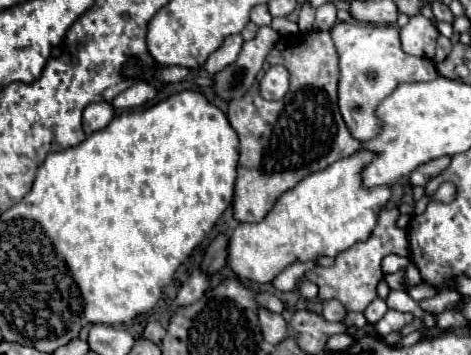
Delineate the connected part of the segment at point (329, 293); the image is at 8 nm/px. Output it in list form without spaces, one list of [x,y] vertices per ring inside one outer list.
[[[385,208],[379,214],[377,226],[373,228],[371,236],[365,242],[357,242],[355,246],[337,254],[333,266],[315,266],[305,274],[305,278],[319,286],[319,300],[339,300],[347,310],[363,312],[375,298],[377,298],[377,282],[383,278],[381,258],[387,254],[409,254],[407,250],[407,232],[395,226],[399,212],[395,208]]]

